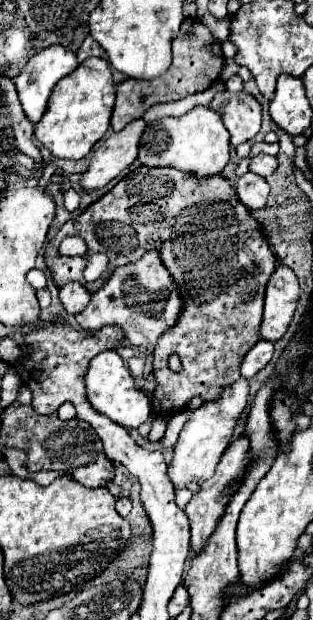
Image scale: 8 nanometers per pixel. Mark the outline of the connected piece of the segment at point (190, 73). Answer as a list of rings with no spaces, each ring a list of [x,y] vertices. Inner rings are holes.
[[[185,19],[181,23],[179,35],[173,39],[173,63],[159,79],[153,79],[151,83],[125,79],[123,83],[117,85],[117,99],[111,115],[113,129],[121,131],[129,121],[143,117],[143,113],[157,103],[179,101],[191,93],[205,91],[217,81],[221,67],[223,67],[221,43],[211,35],[211,31],[203,23],[199,23],[199,19]]]

